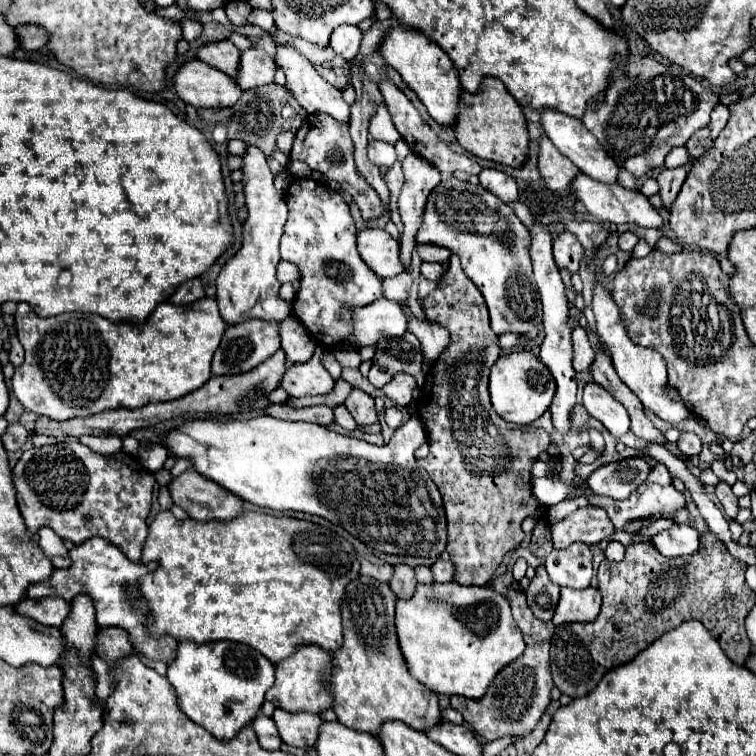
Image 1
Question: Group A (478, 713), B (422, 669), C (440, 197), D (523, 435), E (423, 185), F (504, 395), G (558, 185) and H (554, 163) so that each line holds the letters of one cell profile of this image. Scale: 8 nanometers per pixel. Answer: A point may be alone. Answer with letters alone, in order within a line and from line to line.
A
B
C
D
E
F
G H

